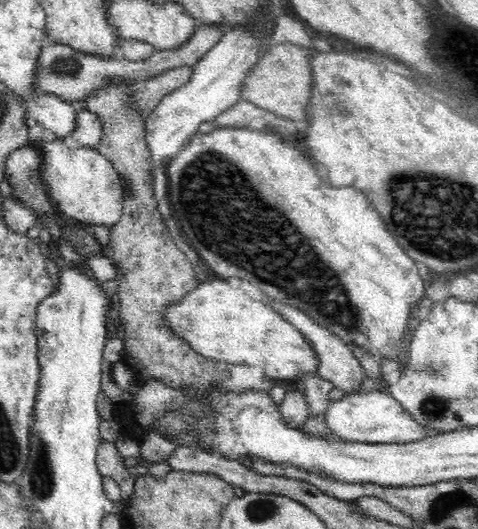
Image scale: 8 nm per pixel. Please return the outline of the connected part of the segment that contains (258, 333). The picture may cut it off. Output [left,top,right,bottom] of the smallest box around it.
[165,280,319,379]

